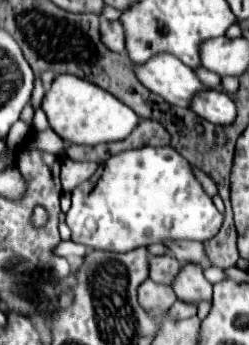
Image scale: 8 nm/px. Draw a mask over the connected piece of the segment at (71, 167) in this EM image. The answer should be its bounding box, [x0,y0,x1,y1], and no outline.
[61,158,97,192]

